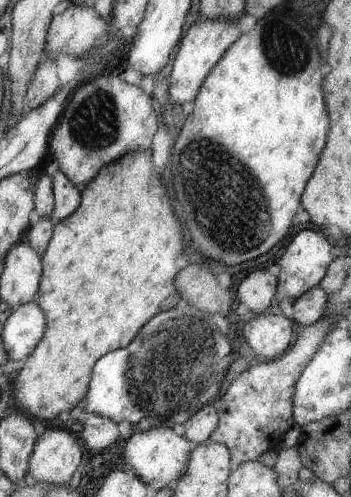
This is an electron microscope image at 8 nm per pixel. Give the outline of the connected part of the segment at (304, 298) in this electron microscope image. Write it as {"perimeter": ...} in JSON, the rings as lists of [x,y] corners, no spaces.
{"perimeter":[[[313,287],[310,291],[305,291],[299,299],[292,301],[294,307],[293,323],[297,323],[299,328],[313,326],[320,322],[321,317],[327,311],[327,293],[323,288]]]}

